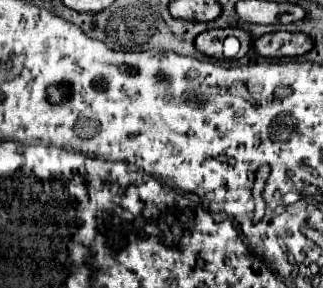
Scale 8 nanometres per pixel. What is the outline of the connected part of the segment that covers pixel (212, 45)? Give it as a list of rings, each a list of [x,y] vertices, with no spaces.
[[[224,27],[224,29],[210,29],[210,31],[204,31],[196,37],[196,47],[198,51],[210,55],[210,57],[216,57],[216,59],[222,59],[222,43],[228,35],[232,35],[236,29],[234,27]]]

